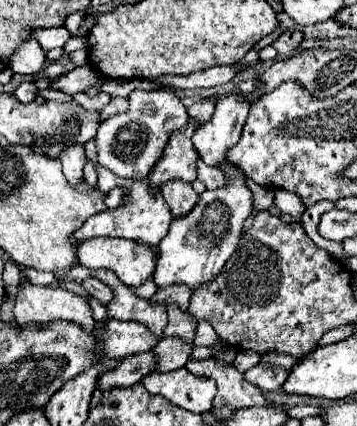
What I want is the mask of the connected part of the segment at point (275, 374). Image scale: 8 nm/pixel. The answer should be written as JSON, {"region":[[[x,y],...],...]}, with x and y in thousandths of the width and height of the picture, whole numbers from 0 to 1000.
{"region":[[[723,852],[717,862],[689,871],[689,890],[711,904],[723,904],[734,918],[773,918],[796,904],[801,885],[807,885],[807,866],[790,862],[768,862],[751,852]]]}

